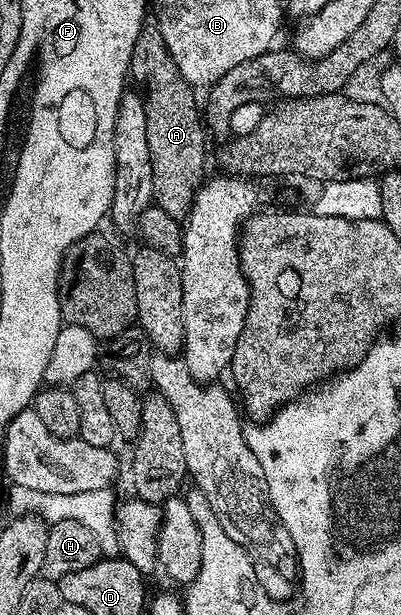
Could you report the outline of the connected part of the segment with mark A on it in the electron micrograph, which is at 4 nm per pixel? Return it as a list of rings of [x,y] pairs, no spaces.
[[[148,17],[142,23],[140,37],[136,37],[136,45],[132,49],[129,78],[142,96],[144,114],[148,117],[148,154],[152,156],[154,203],[173,219],[185,220],[198,188],[208,175],[208,131],[194,104],[195,92],[191,84],[186,82],[180,69],[176,69],[176,61],[172,61],[172,53],[168,53],[168,45],[164,45],[164,33],[160,33],[157,18]]]

